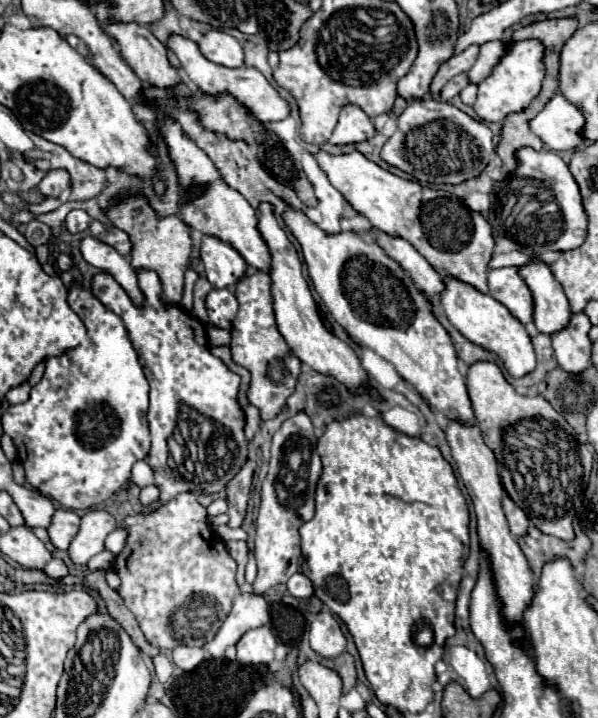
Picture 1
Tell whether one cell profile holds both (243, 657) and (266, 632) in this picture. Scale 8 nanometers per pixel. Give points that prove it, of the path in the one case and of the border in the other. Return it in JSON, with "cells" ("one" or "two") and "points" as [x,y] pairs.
{"cells":"one","points":[[259,642]]}

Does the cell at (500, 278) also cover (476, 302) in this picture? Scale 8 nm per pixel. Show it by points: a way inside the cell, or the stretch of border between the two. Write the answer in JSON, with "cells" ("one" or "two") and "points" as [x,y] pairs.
{"cells":"two","points":[[489,294],[496,301],[500,301],[520,323],[525,325]]}

